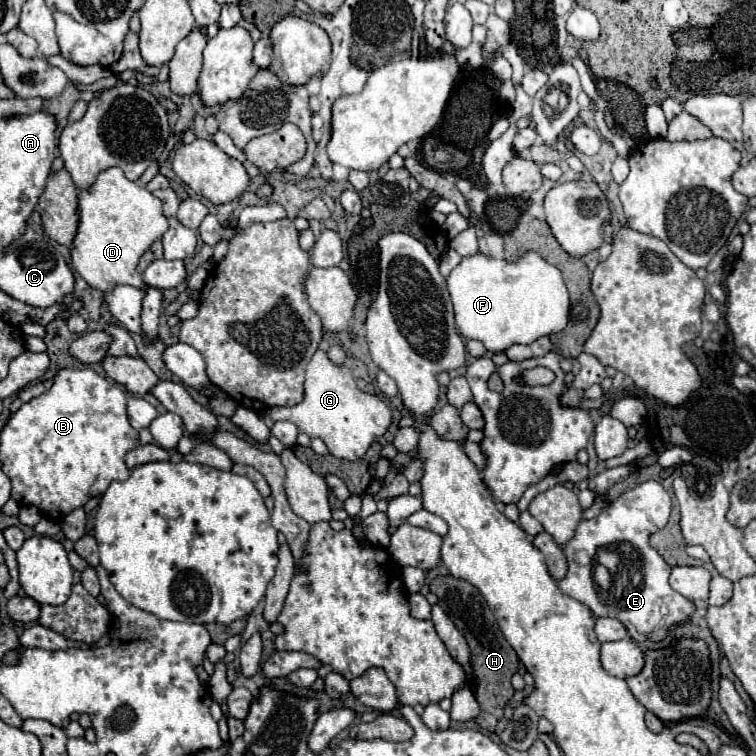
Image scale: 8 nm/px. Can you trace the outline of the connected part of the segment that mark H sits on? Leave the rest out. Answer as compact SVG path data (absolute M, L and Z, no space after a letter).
M437 576L429 588L433 594L437 594L439 606L443 606L443 612L455 622L455 626L459 628L459 632L465 636L469 644L473 672L475 672L475 696L481 706L481 714L475 718L475 722L483 730L495 732L497 720L503 716L503 708L513 698L515 692L511 686L511 676L519 668L519 658L503 638L495 614L491 612L485 598L479 594L475 586L471 586L467 580L459 580L453 576Z

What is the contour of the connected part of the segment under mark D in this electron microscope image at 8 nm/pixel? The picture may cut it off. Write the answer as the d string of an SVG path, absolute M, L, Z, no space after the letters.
M107 168L89 188L79 192L77 214L79 224L71 242L71 264L81 278L101 292L107 292L113 284L143 288L145 282L137 272L137 262L169 228L167 218L161 214L161 202L143 184L127 180L121 168Z

